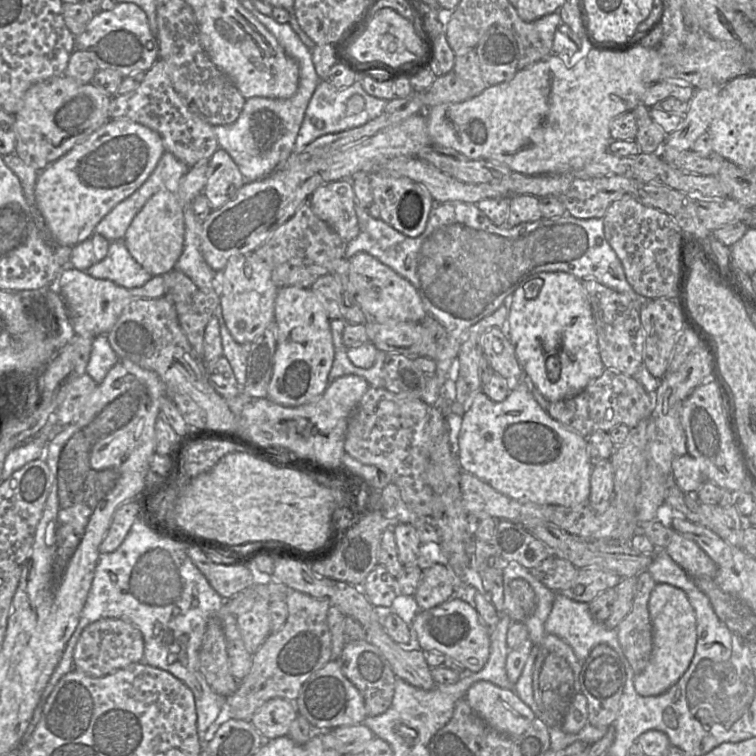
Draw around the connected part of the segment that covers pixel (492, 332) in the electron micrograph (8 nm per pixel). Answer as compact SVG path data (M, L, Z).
M501 328L489 329L482 336L481 343L485 359L496 372L506 379L510 391L522 379L525 380L525 373L517 359L515 347L509 335L506 335Z

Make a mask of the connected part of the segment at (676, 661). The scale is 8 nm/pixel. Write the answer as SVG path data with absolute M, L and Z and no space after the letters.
M667 583L656 584L649 598L648 610L653 649L645 669L634 677L635 690L643 697L660 695L680 679L691 663L697 642L695 612L682 589Z

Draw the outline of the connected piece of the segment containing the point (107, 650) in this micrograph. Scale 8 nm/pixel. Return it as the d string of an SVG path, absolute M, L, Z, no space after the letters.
M102 618L88 626L79 637L73 653L73 668L97 678L142 661L143 654L143 636L136 626L117 618Z

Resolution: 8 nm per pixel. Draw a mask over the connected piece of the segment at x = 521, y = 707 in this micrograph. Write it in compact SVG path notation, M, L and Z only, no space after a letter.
M488 681L474 683L465 699L490 727L511 739L522 735L536 719L533 710L513 689L501 688Z

